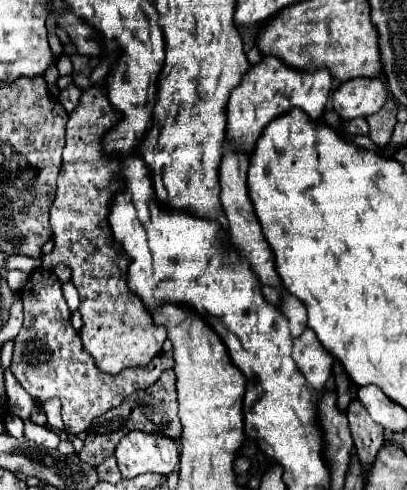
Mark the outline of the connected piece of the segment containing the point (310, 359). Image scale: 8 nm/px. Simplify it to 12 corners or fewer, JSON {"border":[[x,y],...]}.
{"border":[[306,329],[292,359],[306,383],[322,391],[334,359]]}

